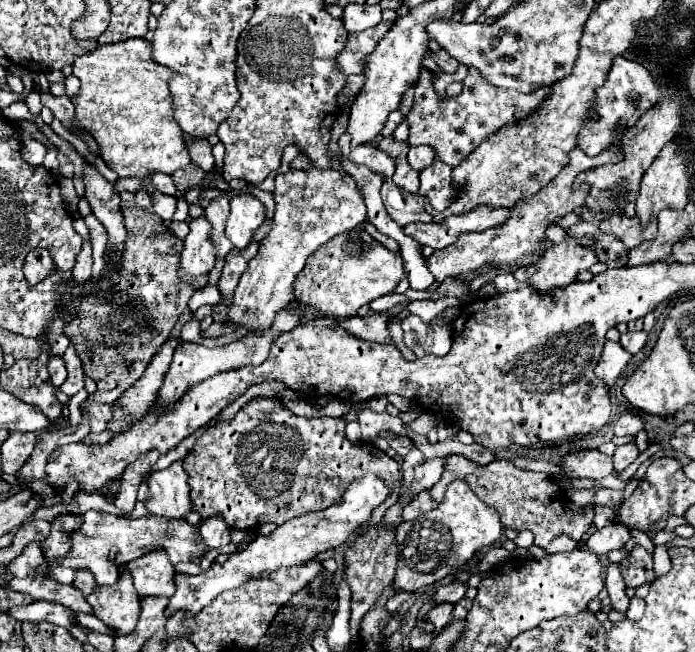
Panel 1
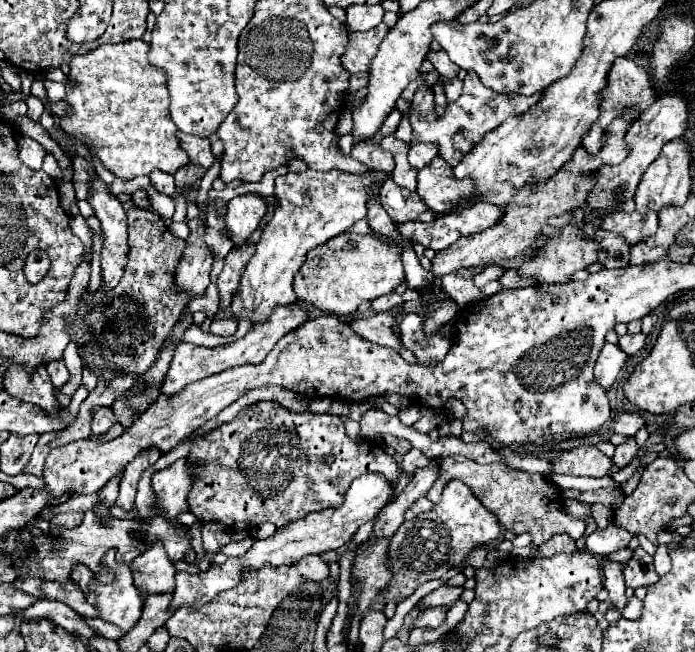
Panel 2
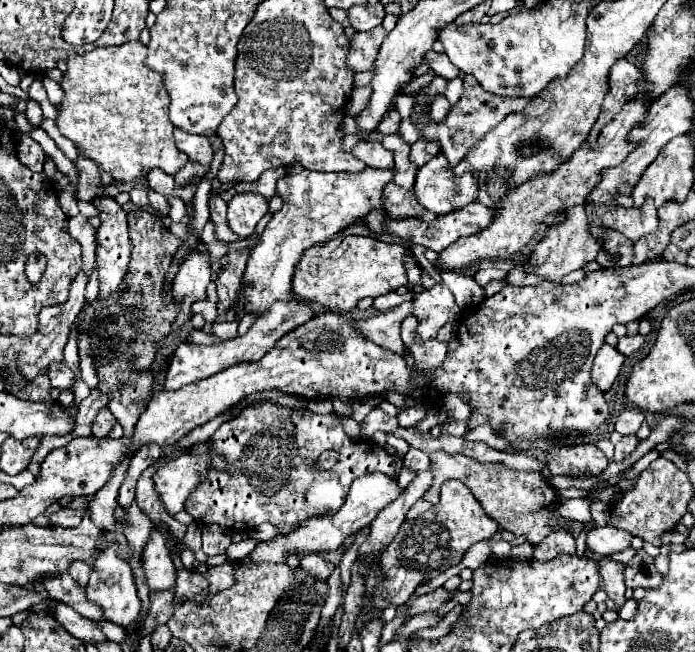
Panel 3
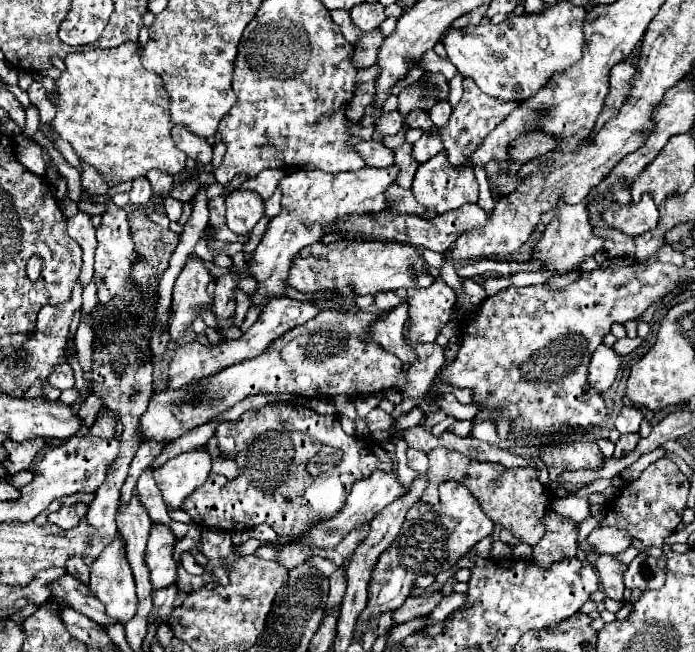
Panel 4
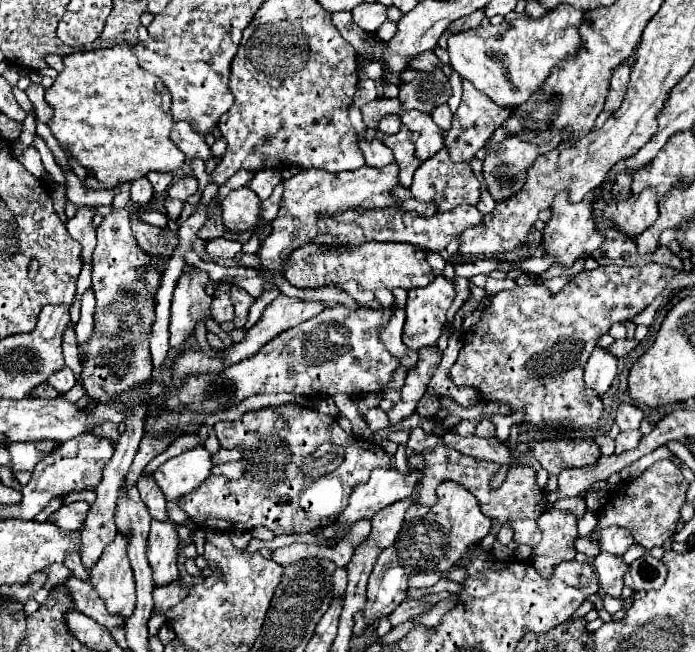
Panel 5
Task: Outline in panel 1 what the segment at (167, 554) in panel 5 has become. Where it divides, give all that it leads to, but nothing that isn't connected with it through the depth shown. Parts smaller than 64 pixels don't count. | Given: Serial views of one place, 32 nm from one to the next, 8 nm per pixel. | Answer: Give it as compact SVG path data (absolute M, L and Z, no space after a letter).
M156 548L152 552L132 560L126 568L132 572L134 586L140 596L172 596L172 592L174 592L174 566L162 548Z

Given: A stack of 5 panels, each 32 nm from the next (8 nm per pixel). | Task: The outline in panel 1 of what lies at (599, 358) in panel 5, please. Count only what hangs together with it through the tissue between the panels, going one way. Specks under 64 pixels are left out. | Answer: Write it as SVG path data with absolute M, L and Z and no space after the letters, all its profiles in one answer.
M606 342L602 356L594 368L596 376L604 382L604 386L612 386L618 378L618 374L622 372L622 368L632 360L632 354L628 354L620 342Z

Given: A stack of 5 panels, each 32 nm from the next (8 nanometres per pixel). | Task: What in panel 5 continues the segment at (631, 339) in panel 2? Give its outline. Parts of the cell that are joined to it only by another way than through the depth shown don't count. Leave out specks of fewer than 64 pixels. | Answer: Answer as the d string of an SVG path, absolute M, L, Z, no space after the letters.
M614 340L606 350L612 354L612 356L616 356L616 358L622 358L622 356L626 356L632 348L636 348L636 340Z

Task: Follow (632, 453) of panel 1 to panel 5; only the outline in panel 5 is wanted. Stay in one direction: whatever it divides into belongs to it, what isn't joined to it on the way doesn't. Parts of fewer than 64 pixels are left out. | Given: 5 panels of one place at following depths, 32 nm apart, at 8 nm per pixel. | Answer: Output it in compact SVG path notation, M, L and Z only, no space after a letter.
M626 430L626 432L620 432L616 436L616 452L624 452L624 450L632 450L638 446L642 438L642 432L640 430Z

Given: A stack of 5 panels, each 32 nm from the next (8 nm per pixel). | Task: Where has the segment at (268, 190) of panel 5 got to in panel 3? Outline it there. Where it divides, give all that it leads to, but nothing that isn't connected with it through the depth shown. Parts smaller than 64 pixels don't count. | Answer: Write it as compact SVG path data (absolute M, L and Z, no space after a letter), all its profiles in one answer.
M280 167L276 170L267 170L261 174L255 182L240 182L235 187L227 189L218 194L224 201L230 200L234 194L242 192L254 192L261 194L266 199L272 198L276 193L276 182L279 176L285 176L286 167Z

